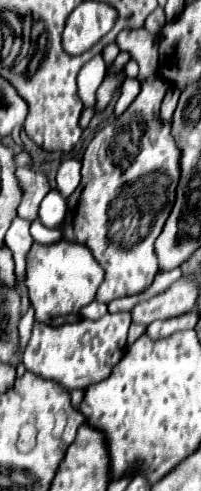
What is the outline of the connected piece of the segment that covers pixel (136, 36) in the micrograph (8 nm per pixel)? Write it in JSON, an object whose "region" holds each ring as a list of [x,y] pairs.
{"region":[[[144,27],[140,29],[125,29],[117,35],[117,45],[120,51],[127,51],[139,65],[137,79],[146,79],[155,73],[155,59],[157,59],[156,37]]]}

